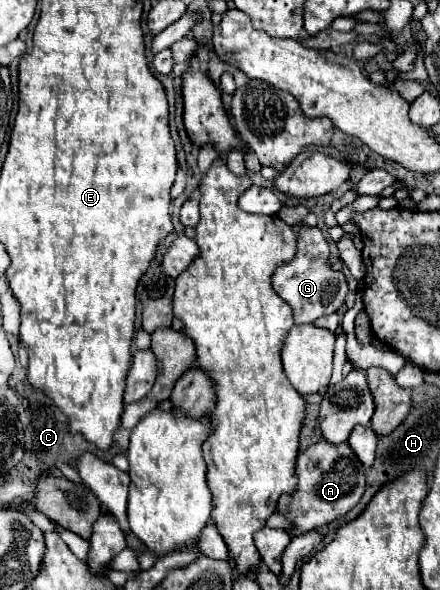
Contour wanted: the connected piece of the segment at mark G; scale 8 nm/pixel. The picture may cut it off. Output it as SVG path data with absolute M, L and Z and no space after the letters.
M301 226L293 260L275 268L271 274L271 284L273 290L291 306L297 324L313 324L317 318L337 312L347 296L345 276L329 266L329 242L317 226Z

